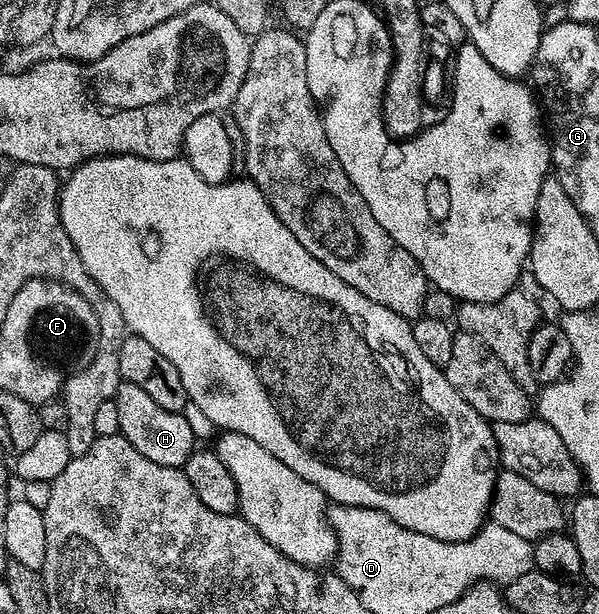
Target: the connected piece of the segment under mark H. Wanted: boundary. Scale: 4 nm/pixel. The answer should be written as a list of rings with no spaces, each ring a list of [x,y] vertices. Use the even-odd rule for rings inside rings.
[[[123,380],[114,395],[116,410],[120,413],[120,434],[144,454],[151,462],[160,462],[160,466],[182,468],[189,456],[196,450],[194,444],[194,428],[181,412],[164,410],[140,386],[132,386],[132,382]]]

